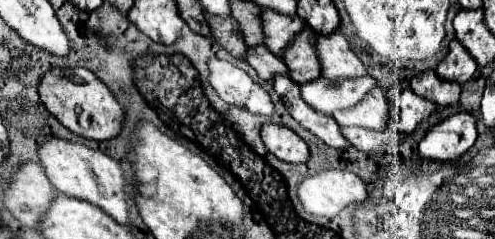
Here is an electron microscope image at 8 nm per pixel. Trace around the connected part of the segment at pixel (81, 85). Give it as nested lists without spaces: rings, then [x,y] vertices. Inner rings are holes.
[[[63,68],[47,72],[39,86],[39,94],[47,110],[77,136],[103,142],[117,138],[123,130],[125,108],[117,102],[111,90],[85,68]]]

